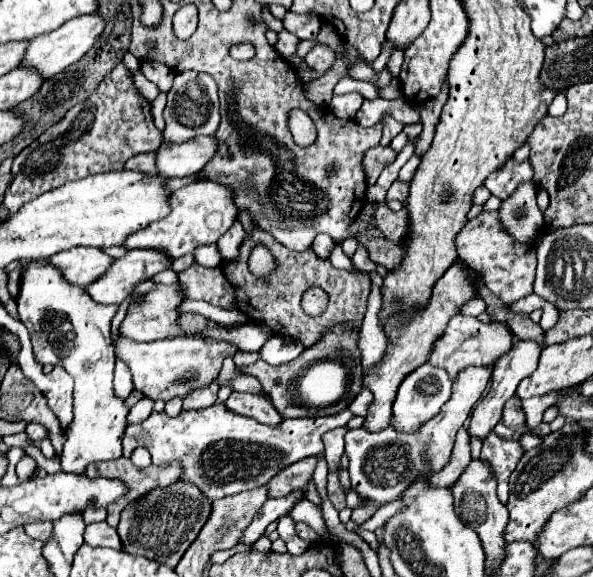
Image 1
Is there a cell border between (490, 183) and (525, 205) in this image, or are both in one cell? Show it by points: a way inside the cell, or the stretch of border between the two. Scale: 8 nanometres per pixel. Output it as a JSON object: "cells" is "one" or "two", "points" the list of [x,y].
{"cells":"two","points":[[503,200],[511,196],[511,194],[515,191],[516,185],[522,184],[524,181],[532,181]]}

